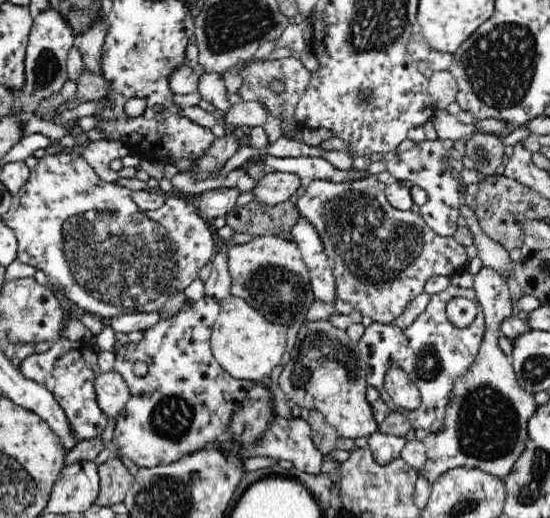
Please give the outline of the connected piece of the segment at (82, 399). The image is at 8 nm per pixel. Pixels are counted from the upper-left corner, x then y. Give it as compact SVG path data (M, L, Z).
M63 335L51 343L45 352L33 352L29 358L20 360L17 367L23 376L45 385L45 388L53 393L55 401L65 411L69 419L69 429L77 440L99 437L108 423L105 413L99 409L93 386L95 378L101 374L97 365L97 355L85 343L71 341Z

